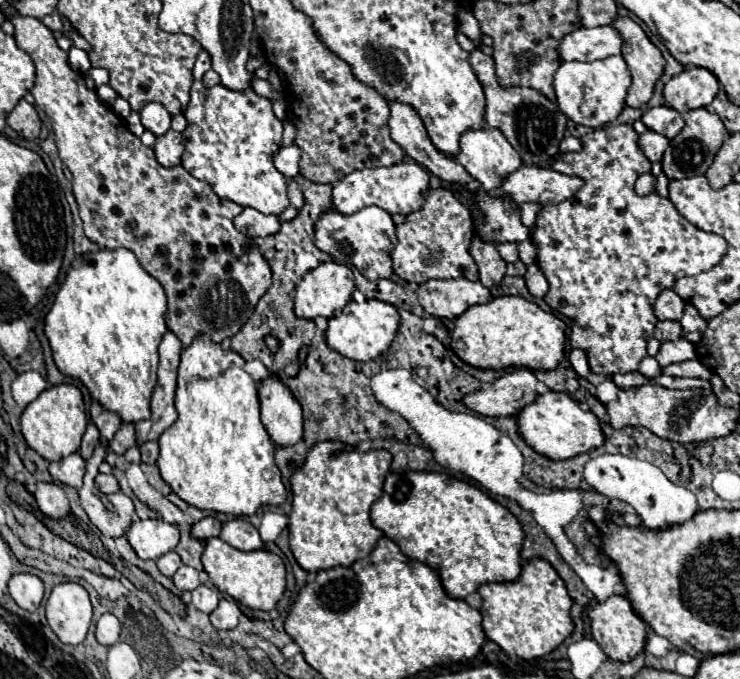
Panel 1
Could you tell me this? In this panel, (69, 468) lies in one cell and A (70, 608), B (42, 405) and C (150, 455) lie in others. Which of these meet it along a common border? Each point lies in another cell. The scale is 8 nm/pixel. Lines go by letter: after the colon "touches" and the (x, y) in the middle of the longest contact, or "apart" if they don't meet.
A: apart
B: touches (64, 457)
C: apart

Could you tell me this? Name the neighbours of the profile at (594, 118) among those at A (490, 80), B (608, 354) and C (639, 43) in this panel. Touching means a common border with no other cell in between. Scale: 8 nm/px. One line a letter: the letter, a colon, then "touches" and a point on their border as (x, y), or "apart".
A: touches (561, 110)
B: touches (601, 126)
C: touches (630, 76)

